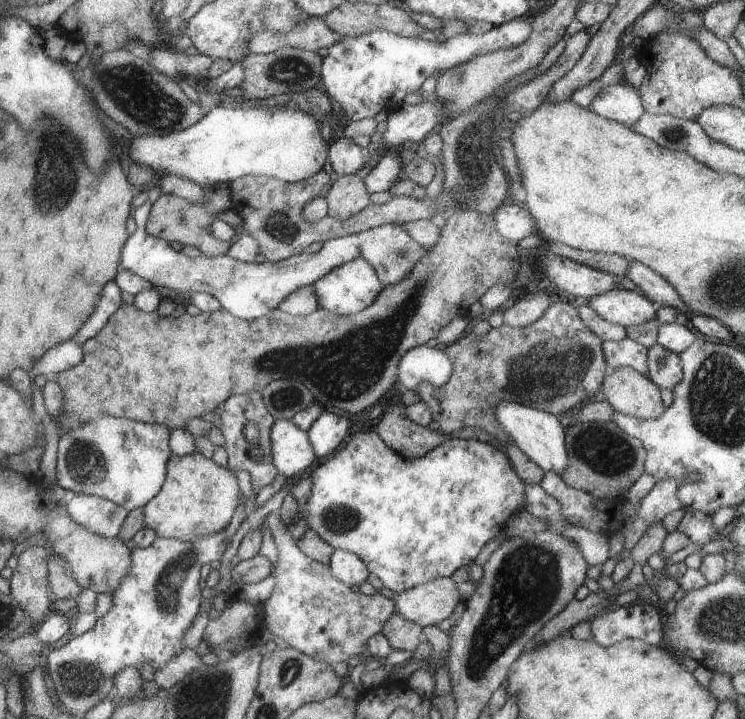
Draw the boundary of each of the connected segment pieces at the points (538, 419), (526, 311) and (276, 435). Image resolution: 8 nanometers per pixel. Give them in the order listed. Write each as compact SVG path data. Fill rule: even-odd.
M501 401L495 409L495 417L502 428L511 436L516 446L530 457L544 472L552 471L561 475L569 466L570 458L566 456L567 444L564 444L564 428L556 416L535 407L521 403Z
M546 292L532 294L528 298L516 300L504 310L504 324L511 327L525 327L536 322L554 304Z
M280 419L272 428L272 455L277 471L290 479L304 472L317 453L307 431L292 420Z

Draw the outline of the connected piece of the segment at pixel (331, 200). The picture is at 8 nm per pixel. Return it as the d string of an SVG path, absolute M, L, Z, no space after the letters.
M356 174L338 177L326 196L329 209L327 218L348 220L370 204L365 182Z

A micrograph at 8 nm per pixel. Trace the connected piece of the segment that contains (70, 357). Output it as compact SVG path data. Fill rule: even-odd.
M72 339L47 350L44 357L34 364L30 372L32 379L37 375L53 378L61 372L78 366L83 362L83 345Z

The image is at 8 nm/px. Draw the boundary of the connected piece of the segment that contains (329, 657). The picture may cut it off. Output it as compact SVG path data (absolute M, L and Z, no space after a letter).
M279 513L267 514L261 526L270 530L279 550L278 563L272 569L277 585L264 604L265 634L330 666L348 662L352 656L360 656L366 642L384 630L397 610L396 602L379 592L364 596L364 593L348 588L333 574L329 565L311 559L300 549Z

